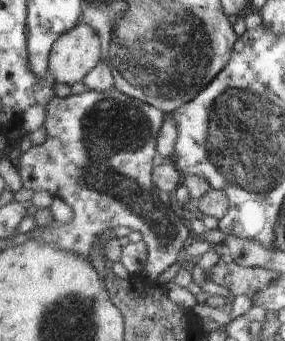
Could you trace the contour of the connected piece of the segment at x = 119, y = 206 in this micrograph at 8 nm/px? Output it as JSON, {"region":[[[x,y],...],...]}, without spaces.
{"region":[[[116,87],[104,92],[95,90],[84,91],[82,94],[73,94],[67,98],[55,96],[54,99],[48,103],[46,111],[47,119],[45,121],[45,125],[48,129],[48,140],[42,146],[33,145],[30,150],[23,153],[20,161],[19,173],[24,183],[24,189],[33,189],[35,192],[51,192],[55,197],[59,197],[72,207],[75,217],[71,223],[61,223],[61,225],[55,229],[41,229],[39,227],[37,231],[29,233],[30,238],[33,240],[45,240],[46,242],[57,244],[64,250],[71,250],[83,254],[86,258],[90,259],[92,251],[100,244],[98,242],[99,237],[101,237],[107,229],[113,229],[113,227],[117,227],[118,225],[130,227],[133,230],[140,231],[143,235],[143,240],[147,242],[150,260],[148,263],[148,271],[145,273],[144,277],[149,281],[152,280],[155,282],[159,279],[159,277],[161,277],[161,275],[163,275],[163,273],[165,273],[165,271],[167,271],[167,269],[171,269],[175,263],[182,261],[184,250],[186,248],[185,243],[187,243],[189,235],[194,235],[190,229],[187,218],[185,218],[177,208],[174,195],[164,192],[156,185],[155,180],[153,179],[155,167],[153,163],[155,163],[155,157],[157,157],[158,152],[158,137],[162,131],[164,123],[167,120],[166,113],[158,107],[152,106],[147,102],[141,101],[140,99],[131,97],[130,95],[119,91]]]}

